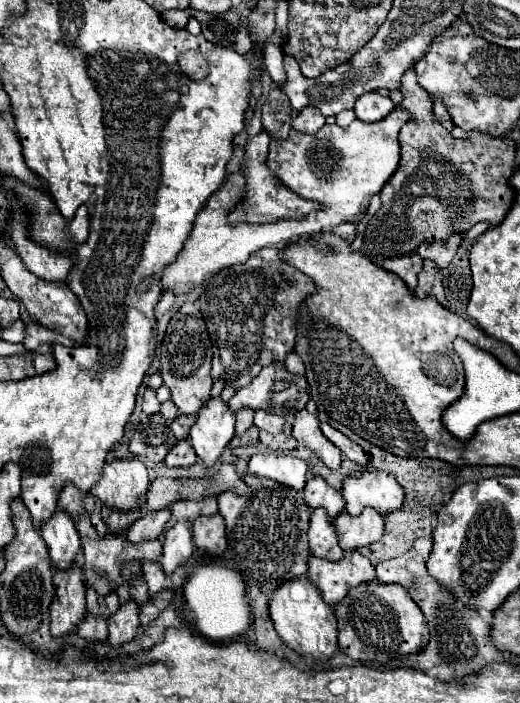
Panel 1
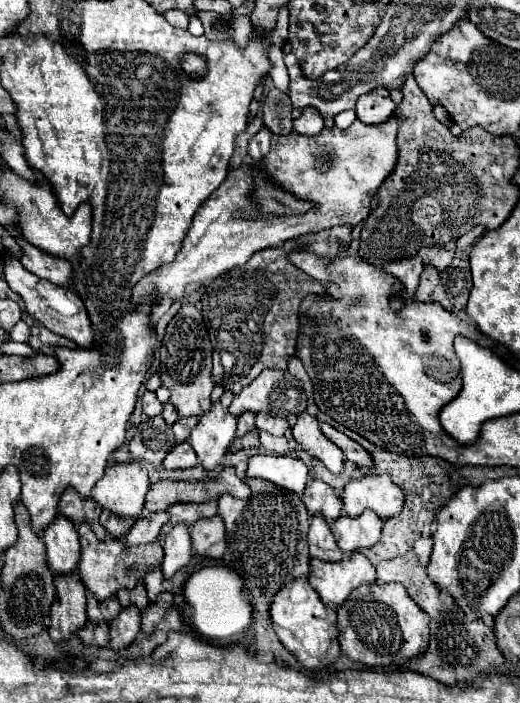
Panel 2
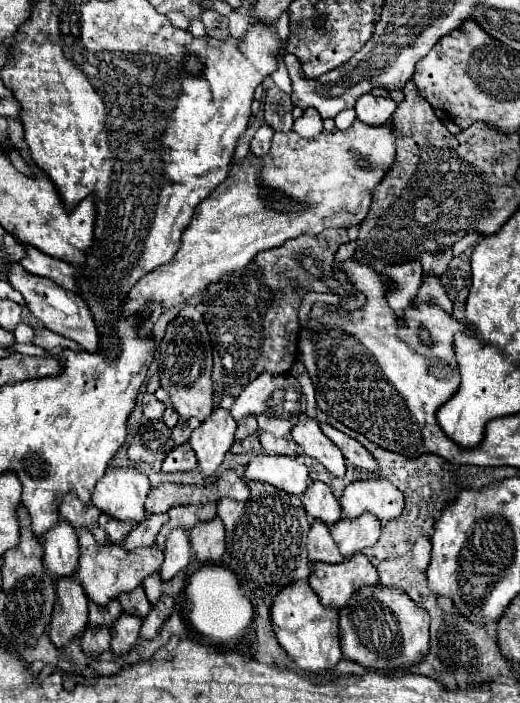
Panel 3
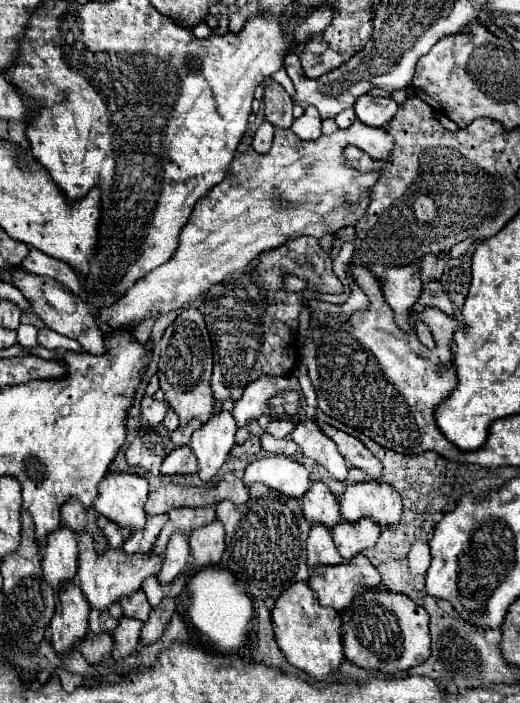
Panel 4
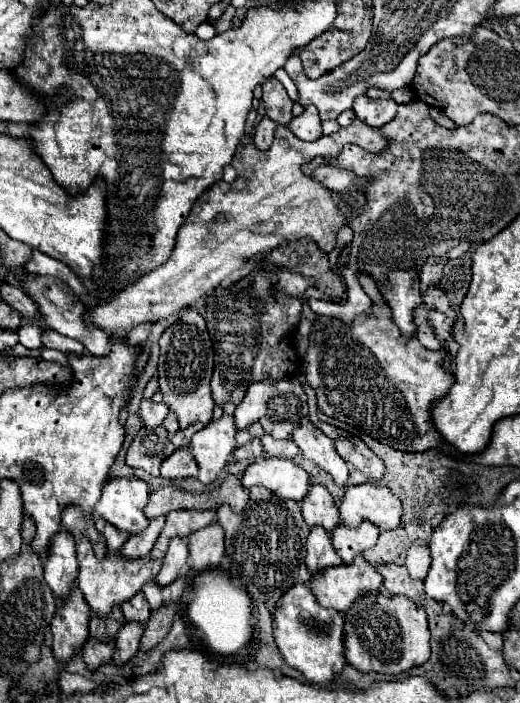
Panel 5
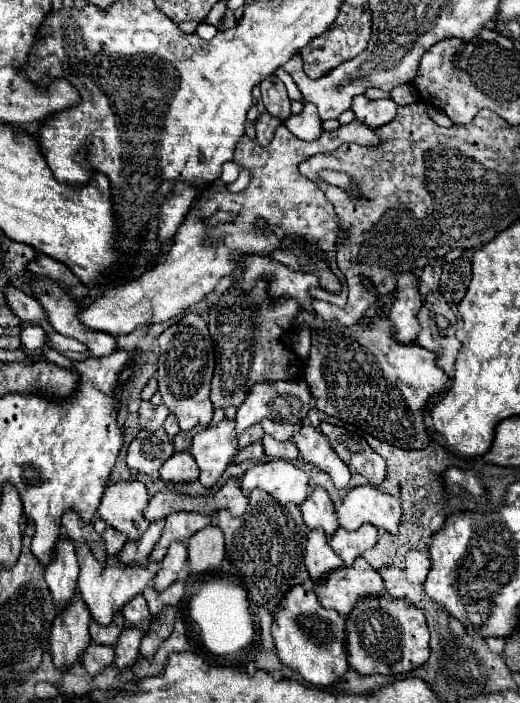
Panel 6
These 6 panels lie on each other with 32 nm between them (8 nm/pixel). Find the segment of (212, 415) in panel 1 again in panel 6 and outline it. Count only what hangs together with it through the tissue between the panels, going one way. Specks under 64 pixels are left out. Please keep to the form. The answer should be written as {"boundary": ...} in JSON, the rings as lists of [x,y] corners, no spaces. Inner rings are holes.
{"boundary":[[[224,420],[216,428],[206,428],[196,434],[190,454],[196,458],[200,468],[200,484],[204,488],[212,488],[238,454],[234,422]]]}

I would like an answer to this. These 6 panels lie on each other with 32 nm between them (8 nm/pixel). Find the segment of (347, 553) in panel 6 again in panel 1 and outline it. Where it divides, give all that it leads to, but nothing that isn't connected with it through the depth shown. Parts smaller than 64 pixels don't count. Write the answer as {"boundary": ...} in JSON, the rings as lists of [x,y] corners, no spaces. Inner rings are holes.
{"boundary":[[[366,508],[360,516],[340,514],[332,520],[336,532],[338,532],[338,544],[342,550],[358,550],[362,546],[370,546],[380,540],[384,518],[374,512],[372,508]]]}

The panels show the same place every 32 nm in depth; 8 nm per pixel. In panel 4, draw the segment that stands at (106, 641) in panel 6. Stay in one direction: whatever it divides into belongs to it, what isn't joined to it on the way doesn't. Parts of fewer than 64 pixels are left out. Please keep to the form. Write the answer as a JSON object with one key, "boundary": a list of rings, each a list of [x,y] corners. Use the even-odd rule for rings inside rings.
{"boundary":[[[112,604],[108,612],[98,612],[92,608],[92,612],[90,612],[90,634],[94,634],[94,636],[98,636],[102,632],[112,634],[116,630],[116,626],[120,624],[120,620],[122,620],[120,604]]]}

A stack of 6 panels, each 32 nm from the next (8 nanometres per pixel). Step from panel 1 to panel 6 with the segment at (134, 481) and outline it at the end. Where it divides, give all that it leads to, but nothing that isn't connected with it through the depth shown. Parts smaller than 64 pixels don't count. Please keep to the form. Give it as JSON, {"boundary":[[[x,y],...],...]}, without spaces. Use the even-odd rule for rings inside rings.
{"boundary":[[[120,482],[110,484],[104,490],[98,506],[98,516],[118,532],[124,532],[128,542],[142,536],[148,528],[142,510],[148,504],[148,492],[142,482]]]}

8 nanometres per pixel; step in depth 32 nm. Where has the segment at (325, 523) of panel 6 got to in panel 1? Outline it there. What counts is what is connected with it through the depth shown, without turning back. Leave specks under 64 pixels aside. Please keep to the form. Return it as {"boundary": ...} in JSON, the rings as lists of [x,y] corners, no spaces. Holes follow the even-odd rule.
{"boundary":[[[320,476],[316,478],[310,478],[306,482],[306,488],[304,488],[304,500],[306,500],[306,506],[316,510],[316,508],[326,508],[326,514],[330,518],[338,516],[342,510],[344,510],[344,500],[340,496],[338,490],[334,490],[332,486],[328,486]]]}

